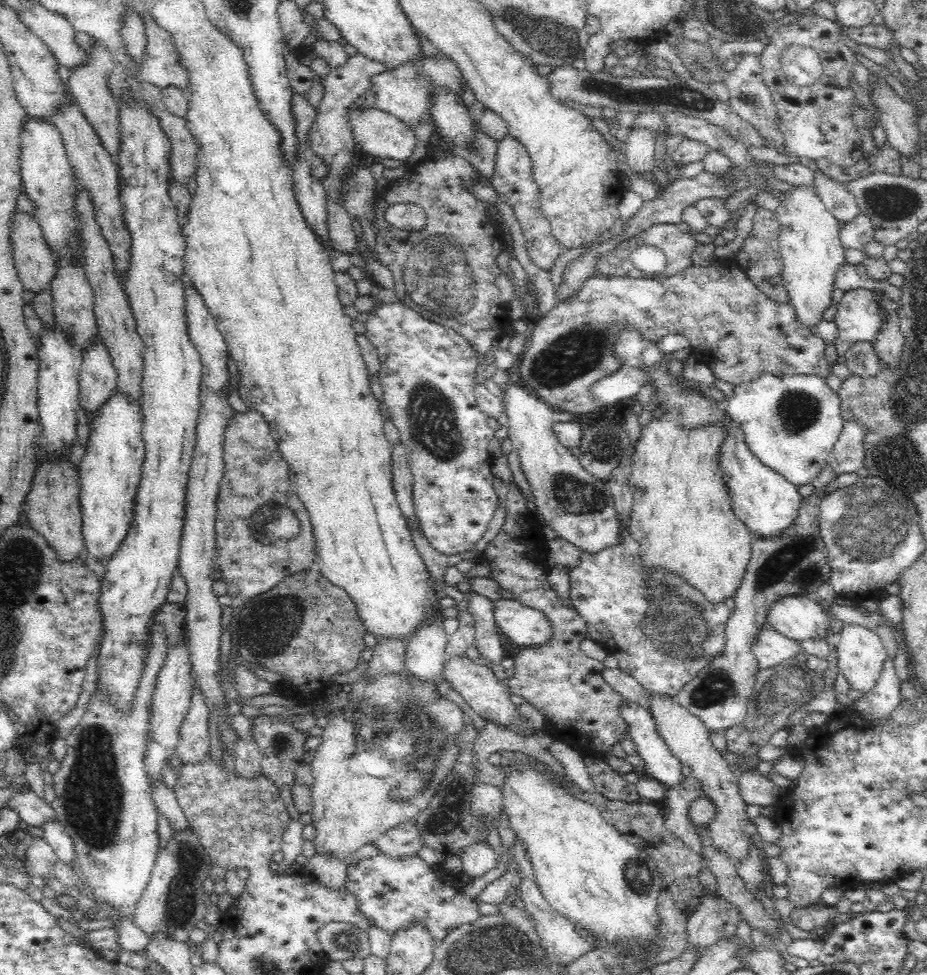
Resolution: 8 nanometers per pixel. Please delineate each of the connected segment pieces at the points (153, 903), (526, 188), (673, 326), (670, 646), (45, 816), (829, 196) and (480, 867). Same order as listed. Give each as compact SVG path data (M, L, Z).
M188 826L184 831L173 831L157 856L148 888L133 912L133 924L149 937L168 936L174 941L186 943L189 940L188 933L194 930L198 920L202 920L207 912L203 897L204 884L212 866L212 858L200 844L192 827Z
M509 134L498 141L497 154L495 156L495 173L489 184L498 195L505 194L507 196L507 202L512 209L518 225L522 229L522 237L525 239L530 261L536 267L549 272L563 249L552 234L548 219L540 210L538 185L532 179L532 161L528 156L528 151L526 151L524 145L520 144Z
M720 262L711 266L688 266L686 270L666 279L605 278L596 274L582 285L582 292L570 298L570 302L557 302L556 308L541 318L530 338L530 346L520 359L520 380L536 392L536 396L552 410L572 412L575 415L601 411L590 388L604 378L614 374L622 365L615 354L615 343L624 328L637 329L646 341L660 341L668 335L680 334L690 341L690 354L698 363L708 365L714 378L732 386L748 383L764 372L773 375L819 375L824 381L832 374L833 365L828 363L824 342L796 319L791 304L779 305L768 299L745 275L745 269L736 262Z
M630 530L623 541L622 544L614 543L612 547L595 554L582 551L578 564L566 567L570 596L586 623L587 636L604 645L606 652L618 660L622 672L633 676L648 691L674 698L700 669L723 653L725 628L734 610L734 599L720 604L708 602L699 590L688 585L686 579L659 568L644 567L639 545L632 539Z
M17 792L10 796L8 809L16 811L20 821L32 827L42 827L48 820L56 819L51 806L35 792Z
M815 172L814 187L826 210L842 223L853 221L861 213L854 195L848 193L844 185L834 183L824 173Z
M486 842L464 847L459 857L462 864L461 872L469 876L472 881L484 878L496 864L496 855Z

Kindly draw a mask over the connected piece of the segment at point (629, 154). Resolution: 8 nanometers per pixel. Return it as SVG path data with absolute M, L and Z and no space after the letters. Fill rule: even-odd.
M636 129L630 131L628 141L623 146L629 167L638 174L644 176L647 172L656 169L654 163L654 143L650 131Z

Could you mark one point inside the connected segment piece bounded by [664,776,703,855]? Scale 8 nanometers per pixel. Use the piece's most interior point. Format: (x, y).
(678, 822)

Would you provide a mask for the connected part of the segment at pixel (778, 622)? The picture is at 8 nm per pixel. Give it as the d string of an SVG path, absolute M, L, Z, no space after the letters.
M781 596L769 608L771 628L801 643L806 639L825 639L832 631L828 611L812 596Z

